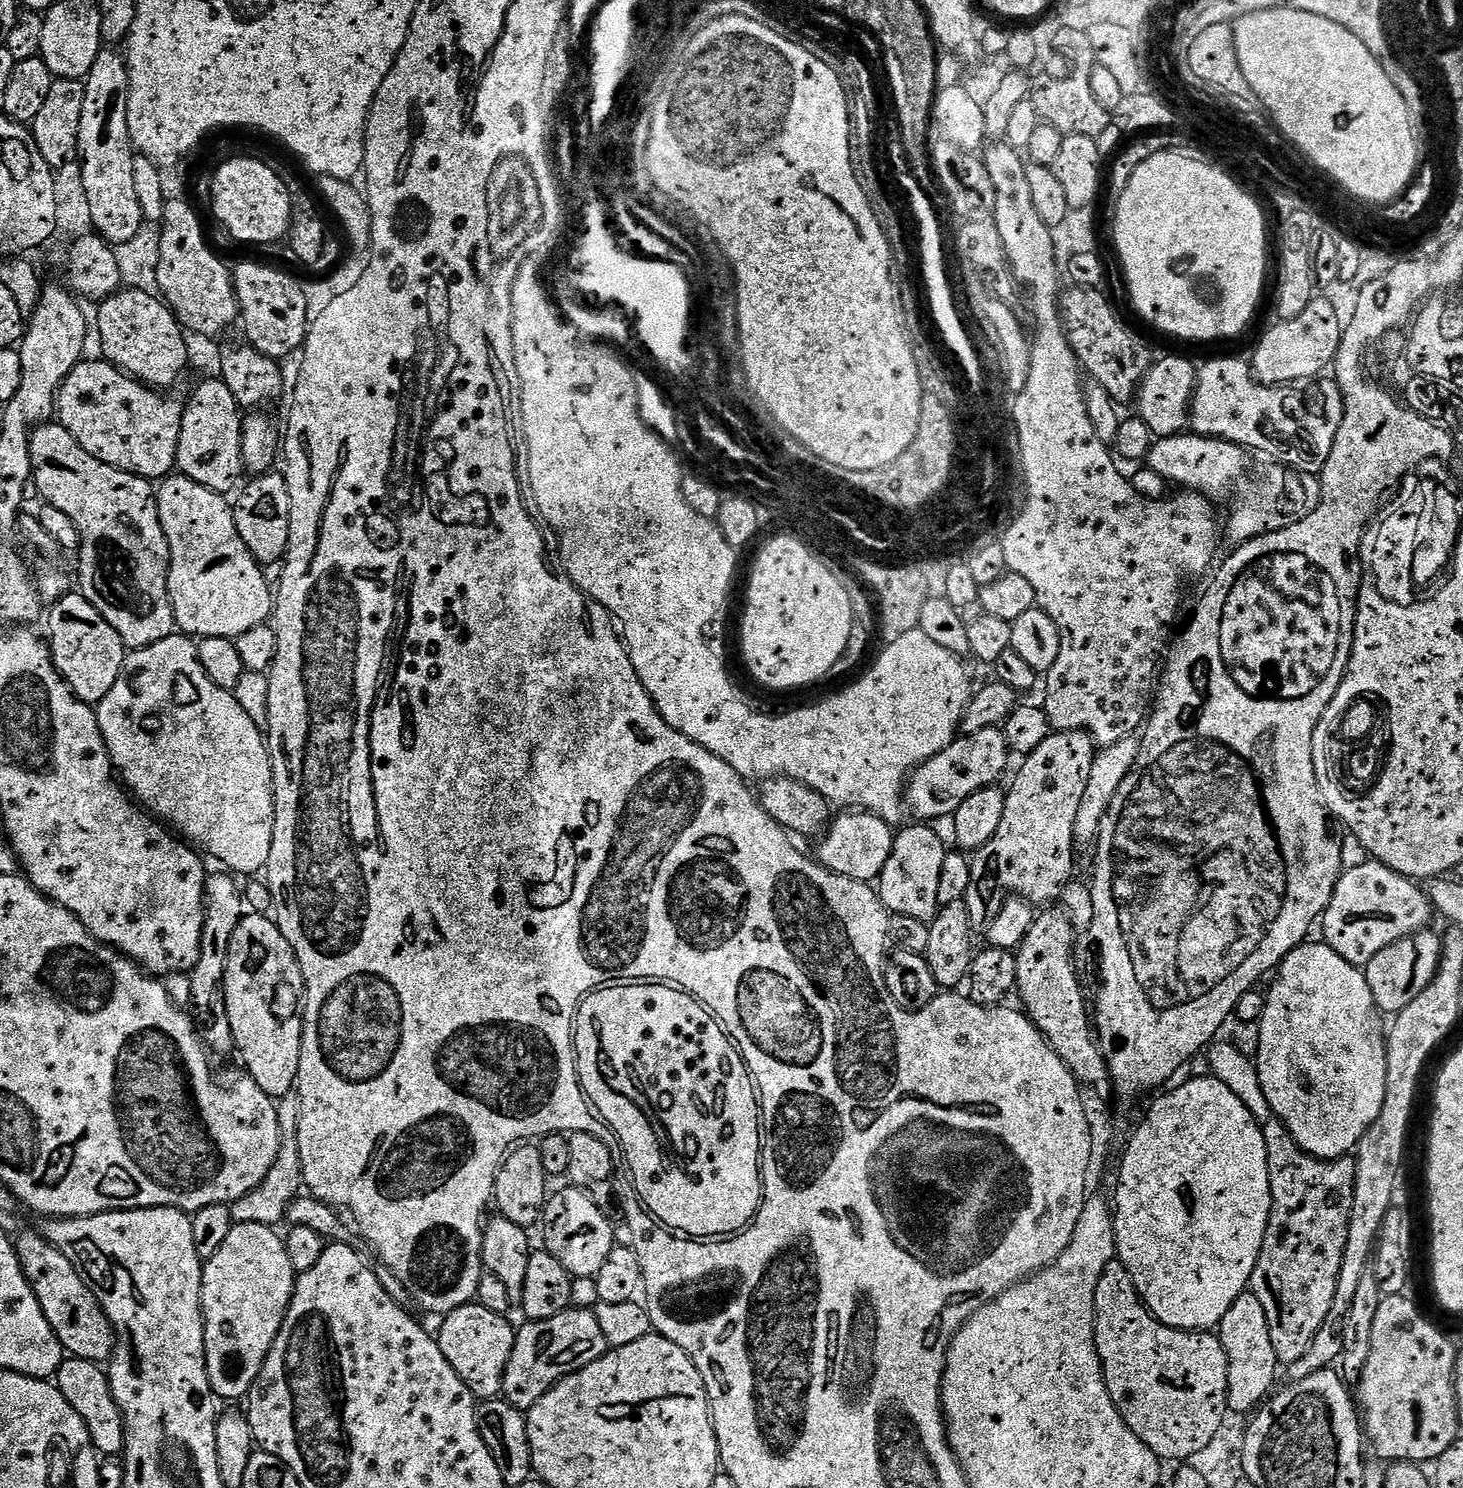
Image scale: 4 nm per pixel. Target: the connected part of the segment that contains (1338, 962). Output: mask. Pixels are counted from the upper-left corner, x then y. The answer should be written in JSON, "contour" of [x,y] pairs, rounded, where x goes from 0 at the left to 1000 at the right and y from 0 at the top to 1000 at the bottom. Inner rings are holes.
{"contour":[[[892,633],[888,637],[885,637],[880,643],[876,647],[869,663],[866,665],[867,673],[864,677],[864,683],[861,685],[862,703],[857,712],[862,725],[863,733],[865,733],[865,740],[869,744],[870,751],[877,753],[878,756],[882,759],[882,762],[887,767],[887,770],[896,777],[900,777],[902,780],[915,780],[921,778],[930,768],[931,762],[936,759],[939,751],[945,749],[945,741],[947,738],[947,691],[943,689],[945,681],[939,673],[939,668],[936,668],[936,663],[934,660],[932,653],[928,649],[920,647],[909,635],[904,633]]]}

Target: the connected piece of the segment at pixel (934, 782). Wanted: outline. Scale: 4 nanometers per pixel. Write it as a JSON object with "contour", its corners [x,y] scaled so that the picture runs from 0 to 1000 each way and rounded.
{"contour":[[[683,489],[668,491],[668,493],[662,495],[657,494],[651,497],[649,501],[645,503],[640,508],[636,509],[621,521],[617,534],[619,544],[621,546],[624,546],[626,548],[624,549],[629,552],[640,552],[637,551],[643,551],[645,548],[650,549],[660,536],[663,536],[667,532],[679,529],[681,526],[681,524],[689,516],[689,510],[690,510],[689,499]]]}

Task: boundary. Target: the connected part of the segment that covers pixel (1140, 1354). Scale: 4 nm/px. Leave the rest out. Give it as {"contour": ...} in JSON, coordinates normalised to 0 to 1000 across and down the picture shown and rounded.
{"contour":[[[765,845],[760,847],[756,853],[753,853],[753,859],[751,859],[748,880],[751,913],[753,915],[759,940],[761,940],[761,945],[764,950],[767,950],[770,958],[772,958],[772,961],[775,961],[775,964],[778,964],[778,966],[781,966],[781,969],[783,969],[783,972],[786,972],[794,981],[812,983],[820,979],[820,976],[827,972],[830,964],[838,956],[840,951],[839,913],[833,897],[826,894],[810,894],[795,890],[779,873],[770,851]]]}

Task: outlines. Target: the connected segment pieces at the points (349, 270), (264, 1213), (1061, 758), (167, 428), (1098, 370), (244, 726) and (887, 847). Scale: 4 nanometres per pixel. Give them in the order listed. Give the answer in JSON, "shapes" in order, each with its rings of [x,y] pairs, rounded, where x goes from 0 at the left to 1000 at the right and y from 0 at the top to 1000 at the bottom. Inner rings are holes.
{"shapes":[[[[225,118],[218,119],[219,132],[224,136],[226,142],[230,144],[231,150],[235,153],[235,159],[238,161],[238,167],[241,170],[235,175],[235,178],[230,181],[228,185],[224,185],[222,188],[216,188],[213,192],[210,192],[209,203],[211,204],[211,213],[215,214],[226,206],[230,200],[234,200],[234,198],[237,198],[239,195],[242,195],[245,192],[245,189],[247,188],[247,184],[250,184],[250,179],[254,173],[254,144],[252,138],[251,131],[246,129],[243,126],[241,122],[234,120],[226,120]]],[[[202,733],[197,734],[195,737],[191,737],[189,745],[190,746],[190,757],[191,757],[191,772],[190,773],[190,778],[187,781],[187,784],[185,784],[185,789],[182,789],[182,792],[179,792],[179,794],[176,796],[174,800],[171,800],[165,805],[164,806],[161,806],[159,808],[158,811],[159,814],[159,819],[161,822],[163,823],[183,823],[184,824],[191,823],[191,820],[193,821],[195,818],[197,817],[197,812],[199,809],[201,808],[203,804],[206,803],[206,799],[208,798],[208,787],[206,786],[206,778],[205,778],[205,774],[204,773],[204,767],[202,765],[204,765],[204,754],[205,753],[205,739],[204,738],[204,735]]],[[[720,491],[718,495],[715,496],[715,499],[712,499],[712,501],[710,501],[710,504],[707,504],[703,508],[699,509],[697,511],[697,517],[694,519],[694,522],[692,524],[692,528],[688,530],[687,544],[685,546],[685,552],[682,554],[682,558],[678,563],[669,570],[669,572],[664,576],[663,580],[663,598],[660,601],[658,606],[660,612],[663,614],[663,622],[665,627],[672,627],[677,622],[677,620],[679,620],[679,617],[682,617],[682,614],[685,612],[685,609],[690,603],[697,603],[702,605],[706,609],[716,609],[718,605],[720,606],[725,604],[725,597],[727,595],[733,591],[733,587],[733,567],[736,567],[735,562],[735,552],[737,550],[737,543],[739,541],[740,534],[742,533],[742,527],[745,522],[745,516],[748,513],[751,501],[743,492],[723,492]]],[[[58,241],[51,246],[51,249],[44,255],[40,267],[40,282],[64,308],[72,310],[84,317],[97,320],[105,324],[114,321],[120,315],[120,303],[123,294],[123,284],[126,278],[124,269],[117,269],[115,265],[110,265],[95,255],[82,249],[73,241]]],[[[733,192],[725,198],[725,214],[727,216],[727,223],[730,226],[731,233],[738,242],[739,248],[744,250],[746,257],[753,259],[756,265],[763,269],[763,272],[768,273],[771,268],[777,265],[778,261],[782,257],[782,252],[789,244],[789,239],[766,216],[763,207],[752,197],[751,193],[739,194]]],[[[118,426],[113,430],[109,430],[99,435],[88,438],[85,442],[85,447],[81,453],[81,458],[78,458],[75,466],[72,466],[72,469],[70,469],[70,472],[65,474],[65,476],[68,493],[74,502],[77,517],[86,528],[87,532],[105,549],[109,550],[113,554],[117,555],[129,568],[133,569],[137,573],[143,573],[146,577],[151,578],[154,581],[151,581],[159,587],[175,586],[177,583],[178,585],[183,581],[187,560],[189,536],[186,534],[186,511],[183,508],[181,493],[179,491],[178,487],[173,485],[171,480],[168,480],[168,477],[165,477],[165,474],[163,474],[159,466],[152,464],[149,461],[146,461],[146,458],[144,458],[141,450],[138,450],[138,445],[134,439],[134,433],[128,427]]],[[[577,544],[567,553],[563,560],[560,565],[561,567],[559,578],[563,583],[572,586],[573,589],[596,593],[601,589],[602,585],[608,577],[610,564],[610,554],[606,553],[602,548],[590,544]]]]}

